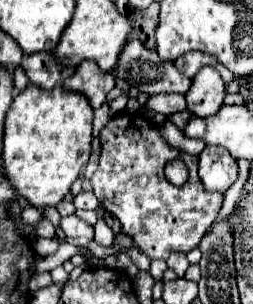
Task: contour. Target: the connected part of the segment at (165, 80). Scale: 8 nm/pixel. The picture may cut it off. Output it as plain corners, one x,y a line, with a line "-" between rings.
130,34
122,58
118,58
116,78
130,80
140,92
160,94
160,92
180,92
186,94
192,80
186,78
172,62
160,60
156,52
148,50
136,36

